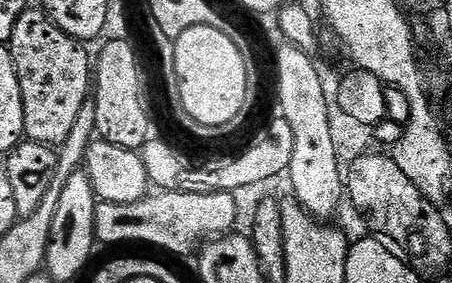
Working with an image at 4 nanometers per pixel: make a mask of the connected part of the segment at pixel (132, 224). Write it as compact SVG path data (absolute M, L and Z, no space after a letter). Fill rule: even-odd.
M157 192L134 203L110 203L100 201L98 205L98 237L108 245L124 245L127 241L141 241L144 245L153 245L156 249L165 249L168 253L188 253L195 250L205 239L215 239L233 232L236 225L235 192Z

